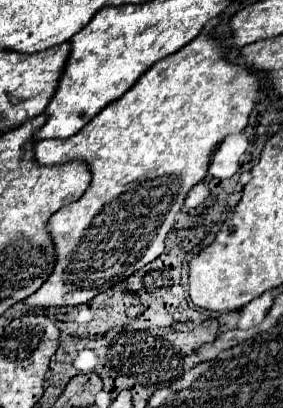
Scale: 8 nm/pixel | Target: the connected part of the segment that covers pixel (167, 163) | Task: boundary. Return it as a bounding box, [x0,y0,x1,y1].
[24,34,260,306]

